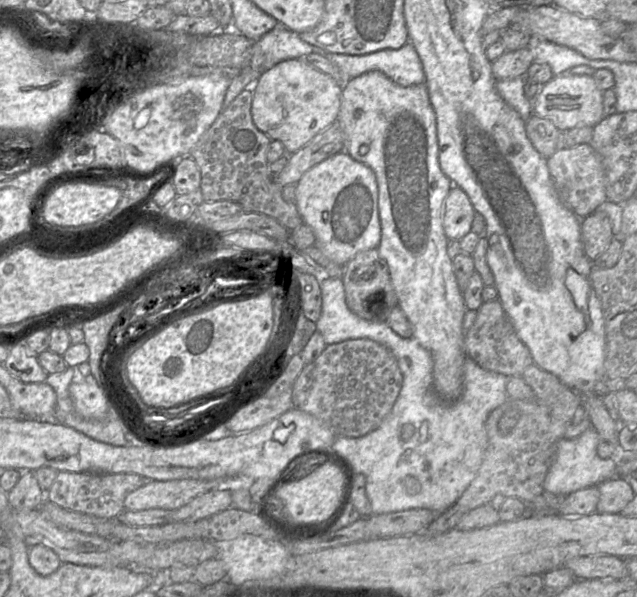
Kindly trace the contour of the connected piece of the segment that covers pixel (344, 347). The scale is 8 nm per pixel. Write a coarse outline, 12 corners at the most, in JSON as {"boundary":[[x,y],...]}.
{"boundary":[[327,345],[292,387],[293,407],[362,437],[403,382],[389,349]]}

